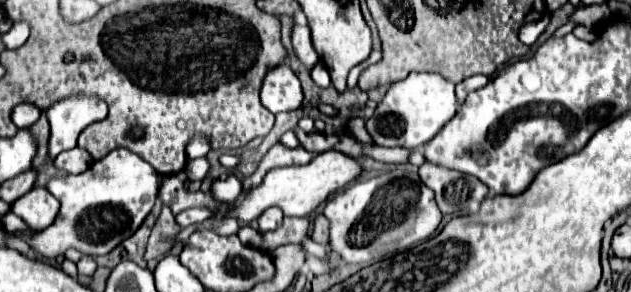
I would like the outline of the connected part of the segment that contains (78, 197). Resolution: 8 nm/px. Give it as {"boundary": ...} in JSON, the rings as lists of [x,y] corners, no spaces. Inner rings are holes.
{"boundary":[[[116,148],[104,160],[96,160],[84,174],[50,178],[46,190],[62,204],[58,218],[46,230],[20,238],[44,258],[62,256],[68,248],[76,248],[90,256],[102,256],[140,228],[158,198],[160,182],[162,176],[140,156],[126,148]]]}

